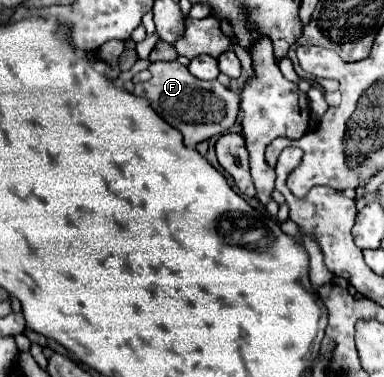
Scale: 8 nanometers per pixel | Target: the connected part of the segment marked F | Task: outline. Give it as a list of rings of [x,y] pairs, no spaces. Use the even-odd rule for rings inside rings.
[[[177,61],[151,63],[149,71],[151,79],[145,83],[137,83],[135,95],[149,99],[157,115],[183,133],[185,145],[189,149],[195,149],[197,143],[223,135],[229,131],[229,127],[233,127],[239,115],[241,97],[231,89],[223,87],[219,81],[199,81],[189,73],[185,65]]]

